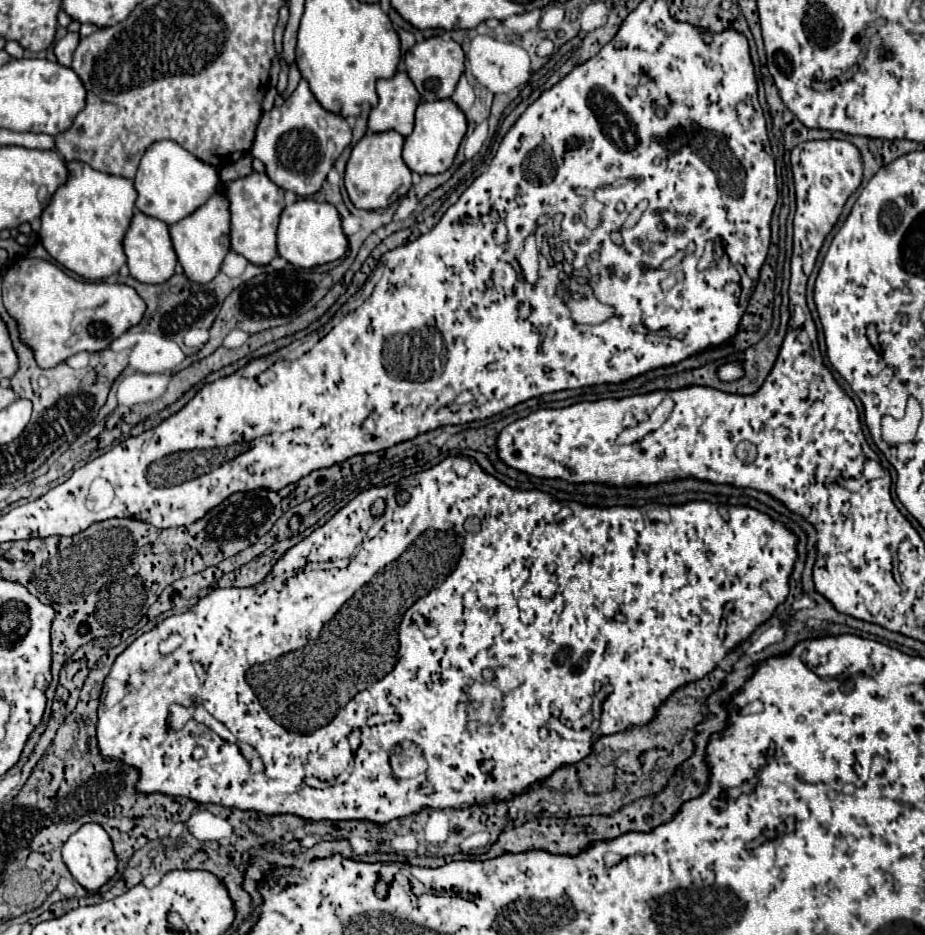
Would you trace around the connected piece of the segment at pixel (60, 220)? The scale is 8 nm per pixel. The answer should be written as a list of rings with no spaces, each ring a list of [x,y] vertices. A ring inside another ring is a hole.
[[[66,161],[66,169],[66,183],[42,211],[38,237],[54,261],[88,281],[102,281],[126,263],[122,239],[134,213],[136,189],[132,179],[94,171],[88,163]]]

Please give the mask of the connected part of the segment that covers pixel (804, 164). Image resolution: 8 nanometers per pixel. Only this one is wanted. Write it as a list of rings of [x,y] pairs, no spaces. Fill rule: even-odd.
[[[844,139],[806,141],[792,149],[792,173],[794,173],[796,211],[790,303],[806,305],[806,281],[814,269],[818,251],[830,229],[836,225],[846,199],[858,189],[863,179],[862,157],[860,151]]]

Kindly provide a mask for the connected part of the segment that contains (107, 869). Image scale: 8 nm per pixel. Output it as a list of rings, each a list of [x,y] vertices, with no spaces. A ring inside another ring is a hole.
[[[96,823],[82,825],[62,847],[62,861],[66,863],[72,877],[88,891],[96,893],[102,885],[106,885],[118,873],[118,857],[112,849],[112,843],[106,843],[106,833]]]

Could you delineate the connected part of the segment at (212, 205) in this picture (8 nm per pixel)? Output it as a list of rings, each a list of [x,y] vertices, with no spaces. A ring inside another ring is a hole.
[[[212,195],[204,205],[194,213],[170,225],[170,239],[178,263],[184,269],[184,275],[194,283],[208,283],[220,271],[220,265],[230,251],[230,213],[228,201],[222,195]]]

